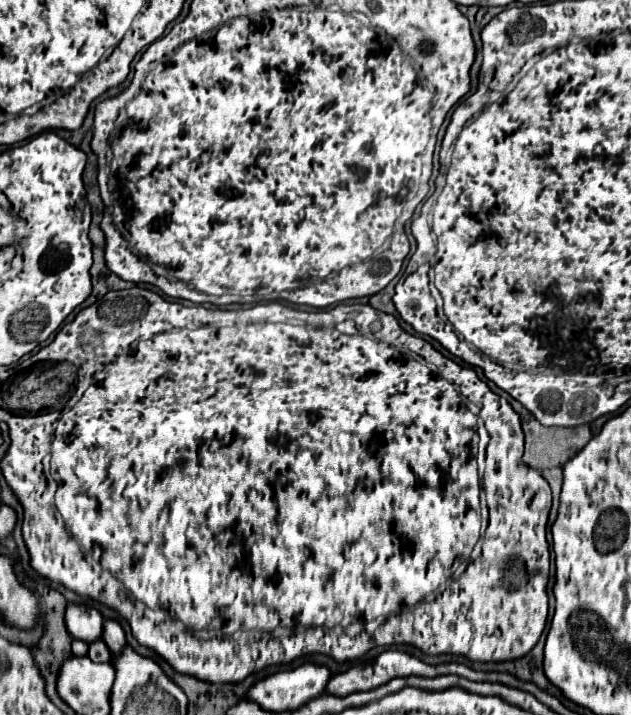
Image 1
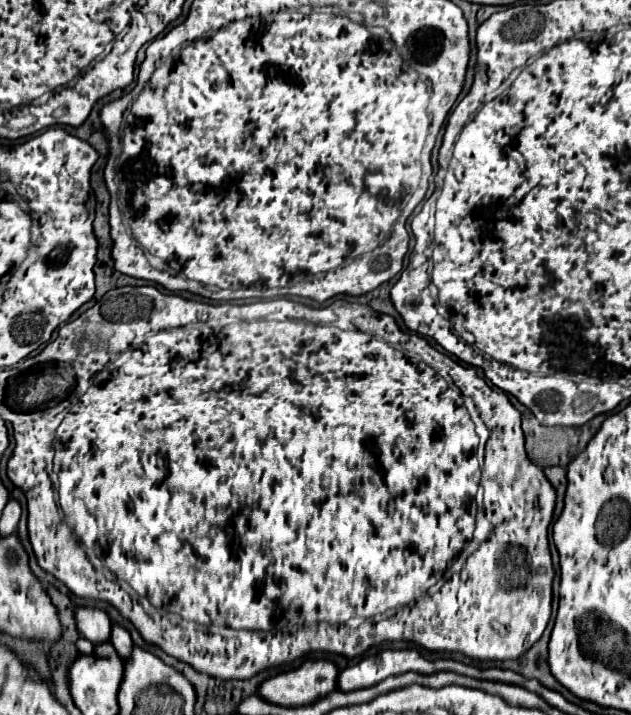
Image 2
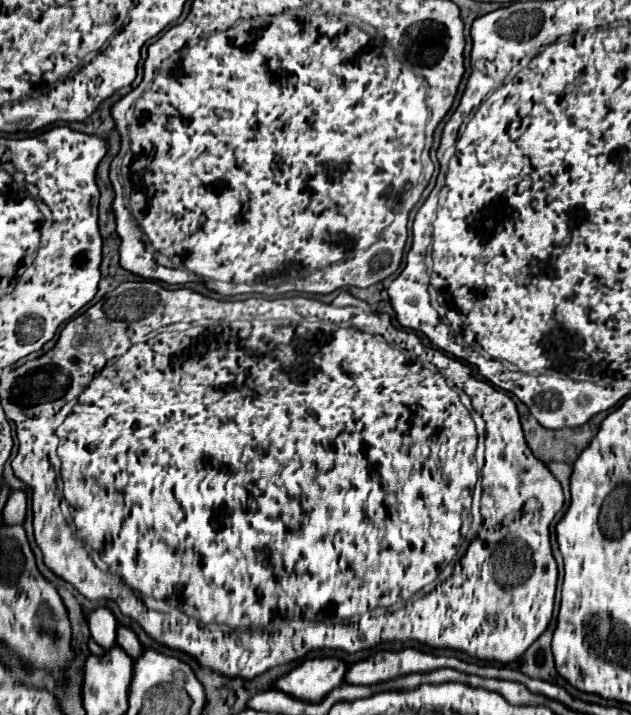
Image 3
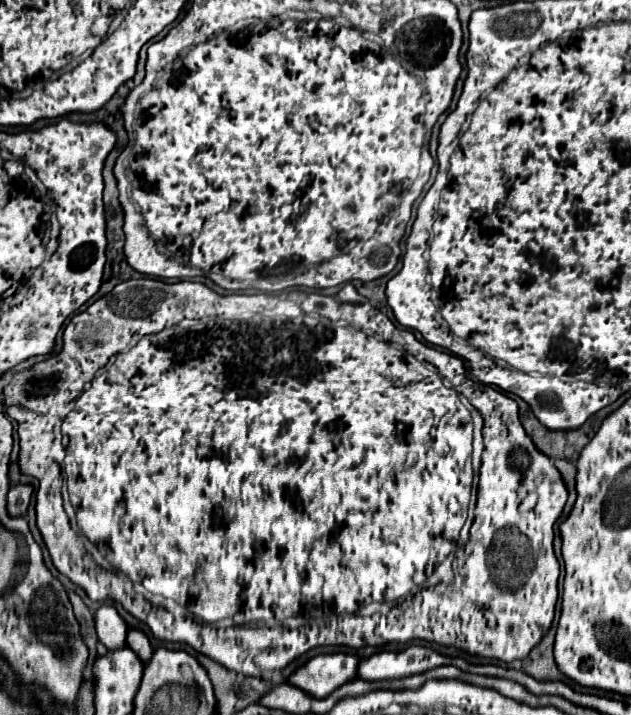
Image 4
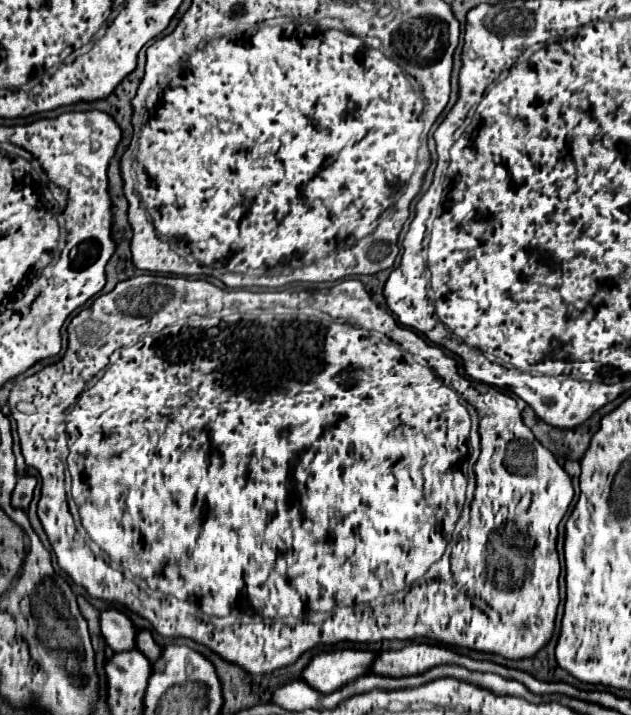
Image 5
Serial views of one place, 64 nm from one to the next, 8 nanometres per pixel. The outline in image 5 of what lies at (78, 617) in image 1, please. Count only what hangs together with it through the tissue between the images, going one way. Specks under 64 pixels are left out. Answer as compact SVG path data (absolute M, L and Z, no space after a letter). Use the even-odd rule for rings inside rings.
M116 608L104 610L100 614L100 632L104 636L104 642L114 652L126 652L126 650L134 648L136 628L134 628L132 620Z

